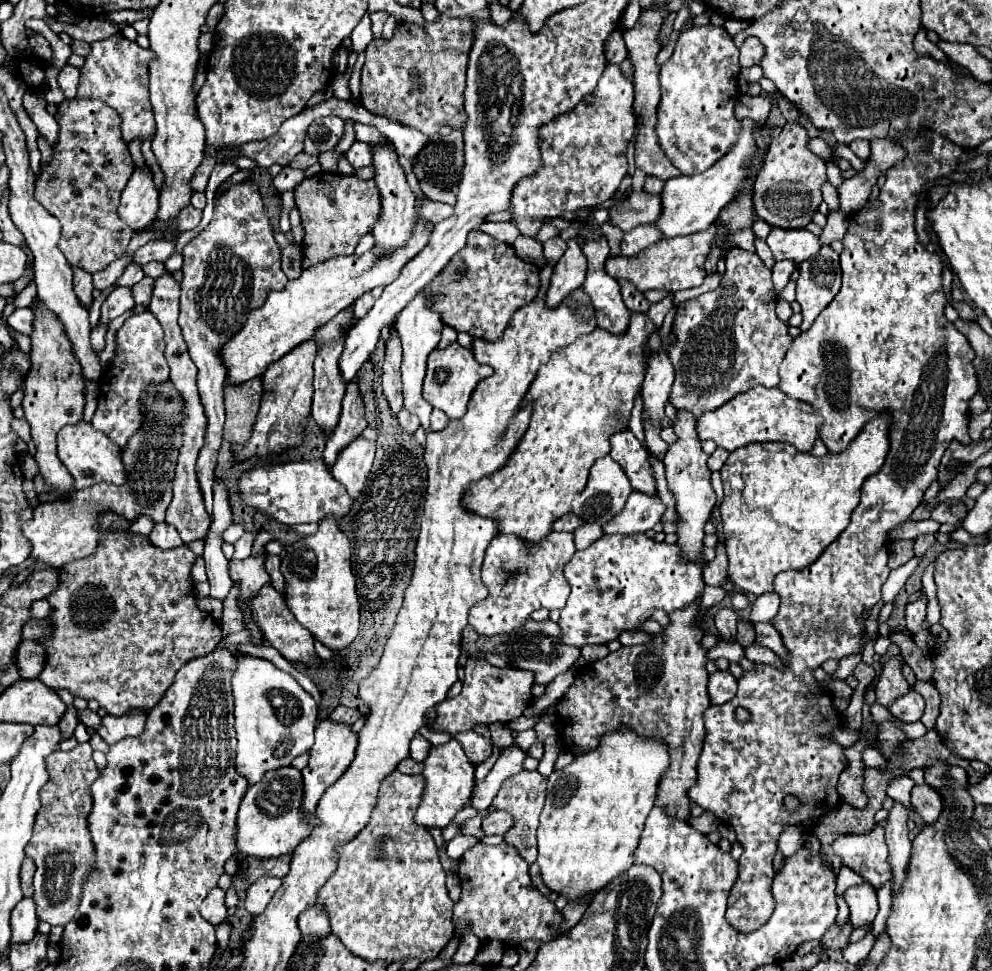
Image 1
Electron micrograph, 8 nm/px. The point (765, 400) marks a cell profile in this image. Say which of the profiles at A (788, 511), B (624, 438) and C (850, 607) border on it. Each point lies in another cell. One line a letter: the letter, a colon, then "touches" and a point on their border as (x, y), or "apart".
A: touches (773, 442)
B: apart
C: touches (808, 403)

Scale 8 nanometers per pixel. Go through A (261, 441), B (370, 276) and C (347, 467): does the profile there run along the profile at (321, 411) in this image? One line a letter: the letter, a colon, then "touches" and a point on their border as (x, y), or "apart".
A: touches (313, 374)
B: touches (329, 319)
C: apart

